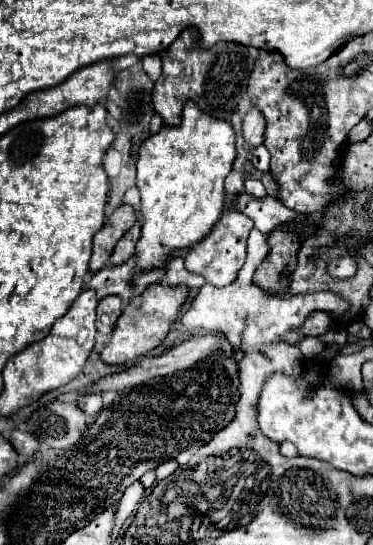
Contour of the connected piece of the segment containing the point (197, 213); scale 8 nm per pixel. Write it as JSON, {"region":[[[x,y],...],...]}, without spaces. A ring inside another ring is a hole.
{"region":[[[188,102],[182,112],[180,126],[164,126],[158,134],[144,140],[138,154],[138,176],[136,186],[140,192],[140,214],[142,214],[142,238],[136,244],[136,274],[150,272],[166,266],[168,256],[174,250],[184,250],[200,242],[210,234],[214,224],[222,216],[224,208],[224,178],[232,170],[236,158],[234,130],[228,122],[210,118],[196,108],[194,102]]]}

